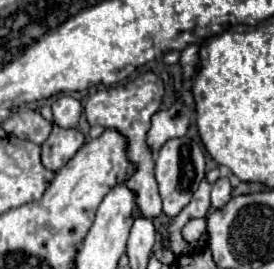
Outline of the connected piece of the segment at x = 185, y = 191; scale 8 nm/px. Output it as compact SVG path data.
M190 137L170 139L162 145L156 155L156 181L162 197L162 211L166 217L176 217L192 199L192 193L198 189L198 183L204 179L204 151Z

